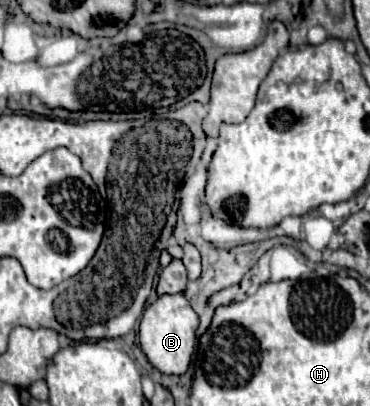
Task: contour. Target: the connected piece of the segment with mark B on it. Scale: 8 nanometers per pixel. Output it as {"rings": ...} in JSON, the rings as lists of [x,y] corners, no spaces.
{"rings":[[[164,294],[152,306],[148,306],[140,322],[140,346],[150,364],[162,374],[184,374],[194,350],[198,322],[200,320],[184,294]]]}

